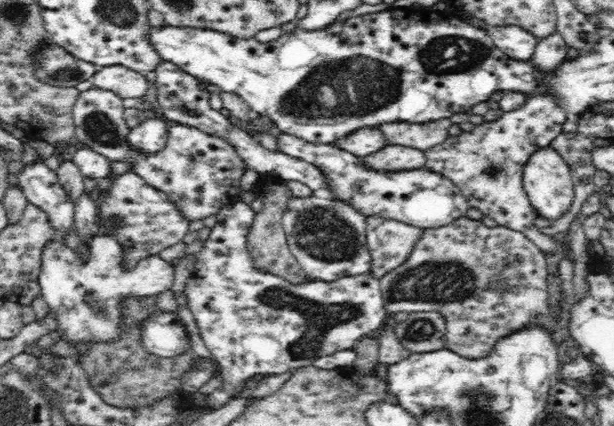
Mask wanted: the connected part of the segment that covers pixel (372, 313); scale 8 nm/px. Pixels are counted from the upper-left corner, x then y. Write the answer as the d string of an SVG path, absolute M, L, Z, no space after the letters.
M239 200L220 209L210 237L195 255L196 263L183 291L187 307L198 324L200 337L221 368L219 374L223 383L206 399L206 407L214 410L226 405L232 395L242 390L246 381L255 375L280 375L312 366L313 360L318 357L351 349L364 335L384 328L390 318L390 313L384 309L380 282L370 274L342 277L331 282L308 280L308 283L294 285L284 277L259 271L247 246L255 216L251 205Z

